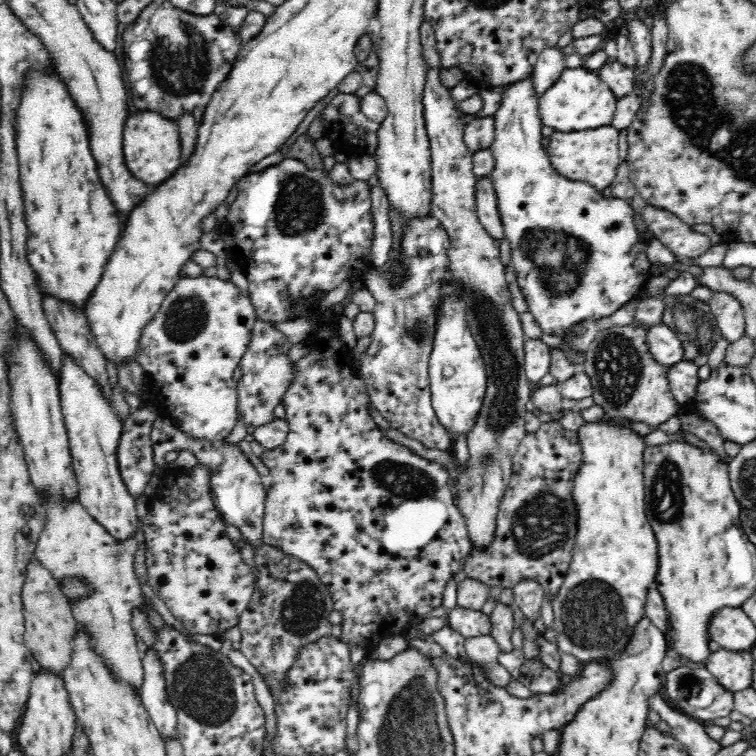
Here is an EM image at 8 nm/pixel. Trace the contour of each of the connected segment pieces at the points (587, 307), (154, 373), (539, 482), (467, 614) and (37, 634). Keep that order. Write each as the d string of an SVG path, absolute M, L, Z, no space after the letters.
M528 74L526 78L512 82L510 86L506 86L500 94L500 106L495 113L496 130L494 134L494 142L490 146L490 150L494 153L495 168L490 174L490 179L496 191L496 198L498 199L498 210L504 224L504 231L506 231L506 239L511 246L511 262L513 271L517 276L517 283L522 294L526 297L528 303L528 310L532 312L536 321L542 325L544 333L565 333L568 327L579 323L584 319L596 319L608 316L615 310L622 308L628 301L638 298L641 294L641 289L645 283L653 276L650 273L651 263L648 261L645 248L647 240L642 238L641 233L636 228L634 216L638 212L634 211L634 207L627 200L620 197L604 198L601 191L596 190L592 185L570 180L566 176L562 176L560 172L556 171L549 161L547 150L542 147L542 130L543 122L539 114L539 96L535 88L535 76Z
M202 274L180 279L168 292L160 312L144 328L144 336L140 338L136 360L145 370L153 389L146 398L146 405L152 406L159 417L172 418L183 432L195 440L224 440L232 433L238 420L238 381L234 381L232 376L248 344L255 318L251 298L243 295L234 283Z
M558 421L544 422L534 433L527 433L512 456L512 477L495 518L492 540L485 547L472 548L466 556L466 576L482 581L489 587L513 588L522 579L536 579L544 587L544 595L550 600L557 593L568 573L578 530L578 507L576 507L575 479L585 464L583 447L577 432L568 431Z
M460 605L448 610L446 622L454 630L464 635L464 638L491 632L488 615L482 613L481 610L464 608Z
M35 557L26 564L21 599L25 618L24 642L32 651L36 665L44 669L54 669L62 674L71 653L70 642L77 622L68 600L60 592L56 577Z

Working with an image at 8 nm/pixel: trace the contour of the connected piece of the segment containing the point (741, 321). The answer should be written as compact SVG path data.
M715 291L708 301L723 339L732 344L746 335L745 312L741 304L727 292Z

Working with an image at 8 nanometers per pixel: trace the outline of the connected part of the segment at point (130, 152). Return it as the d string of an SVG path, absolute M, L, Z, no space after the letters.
M142 109L128 116L124 124L124 158L134 178L146 184L160 184L182 164L182 146L176 122L152 109Z

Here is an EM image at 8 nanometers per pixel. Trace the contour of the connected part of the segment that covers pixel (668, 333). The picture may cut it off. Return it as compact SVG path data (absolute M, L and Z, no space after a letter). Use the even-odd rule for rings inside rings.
M654 325L646 331L648 352L660 366L672 366L682 361L683 350L680 339L666 325Z

